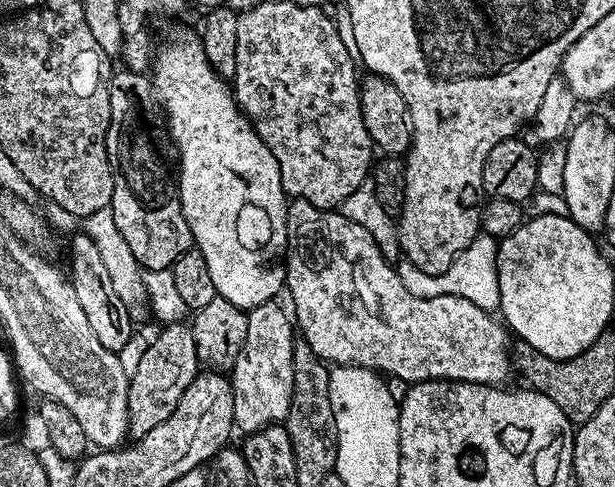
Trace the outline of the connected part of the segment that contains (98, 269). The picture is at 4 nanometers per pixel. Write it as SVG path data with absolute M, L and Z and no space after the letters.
M76 234L68 246L68 266L72 269L70 281L86 320L90 320L90 329L94 336L110 352L120 354L132 338L132 314L124 304L122 295L116 292L116 282L108 271L108 262L100 251L100 246L88 234Z

